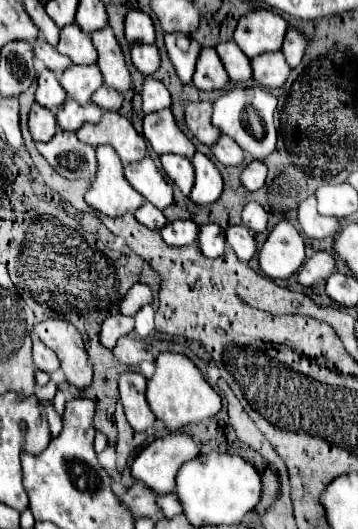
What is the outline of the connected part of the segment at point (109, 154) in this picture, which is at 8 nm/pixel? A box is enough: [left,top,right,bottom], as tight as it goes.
[86,145,144,217]

